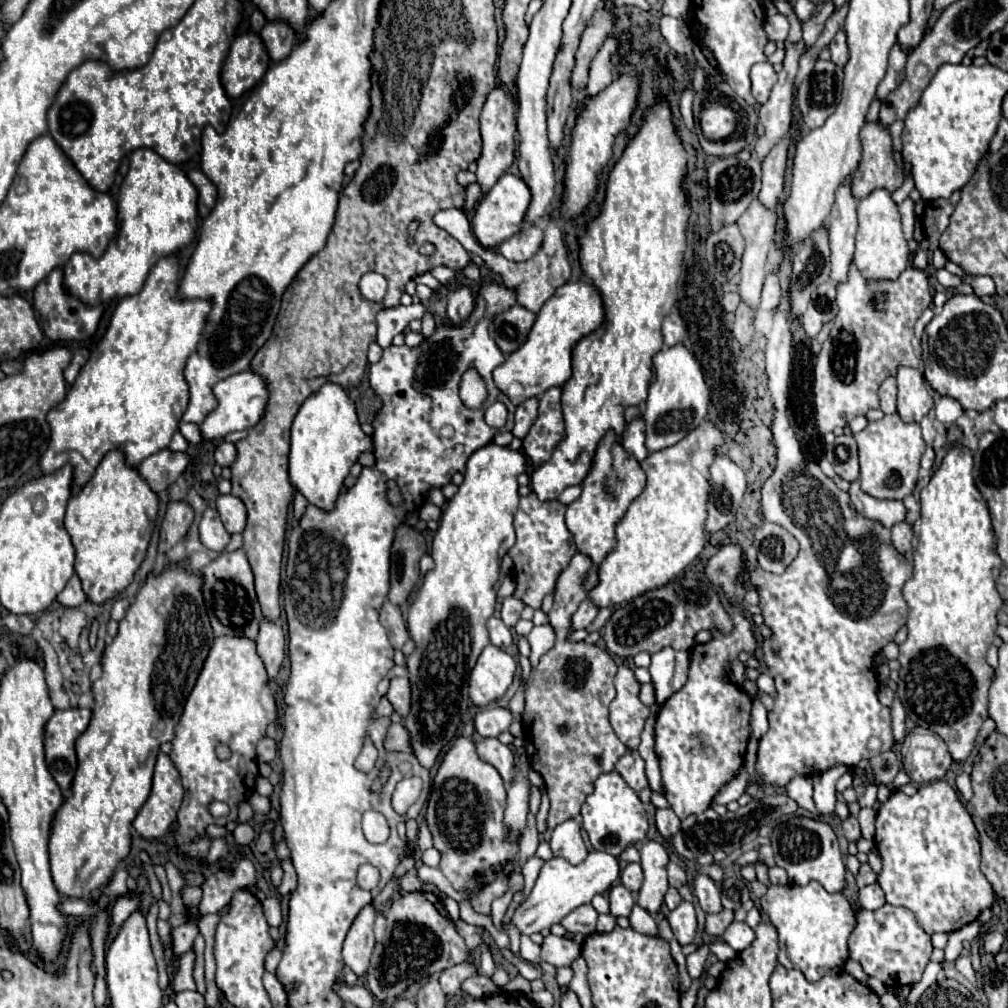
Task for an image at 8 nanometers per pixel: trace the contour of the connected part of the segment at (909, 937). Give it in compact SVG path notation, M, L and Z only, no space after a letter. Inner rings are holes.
M884 904L878 910L860 910L858 924L848 938L850 958L858 960L868 976L882 980L886 986L900 988L902 984L916 984L922 978L926 964L930 962L930 936L916 924L916 918L908 908Z

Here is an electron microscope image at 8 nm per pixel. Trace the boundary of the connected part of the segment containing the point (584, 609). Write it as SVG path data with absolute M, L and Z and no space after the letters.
M584 600L584 602L578 606L578 610L574 612L574 616L572 616L572 626L570 626L570 630L586 628L586 626L594 620L596 614L598 614L598 608L592 606L590 600Z

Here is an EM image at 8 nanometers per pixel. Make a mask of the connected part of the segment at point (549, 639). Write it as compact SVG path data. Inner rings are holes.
M544 624L544 626L534 626L532 632L528 634L528 642L530 642L530 648L532 648L532 654L530 654L530 662L532 666L538 664L538 660L554 648L554 642L556 642L556 632L550 624Z

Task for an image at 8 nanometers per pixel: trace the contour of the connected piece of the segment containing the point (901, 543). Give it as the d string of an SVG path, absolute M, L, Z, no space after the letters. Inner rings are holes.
M906 520L902 522L896 522L892 526L892 540L894 540L894 546L898 548L898 552L908 552L910 550L910 542L912 542L912 536L914 536L914 530L912 530L912 524L908 524Z

